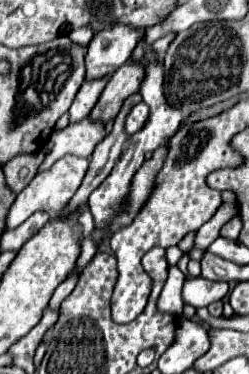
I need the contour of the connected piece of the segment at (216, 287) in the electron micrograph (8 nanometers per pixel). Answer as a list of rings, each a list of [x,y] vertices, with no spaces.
[[[191,277],[183,285],[183,299],[193,307],[207,307],[215,301],[221,301],[227,291],[229,287],[225,281],[207,281],[203,277]]]

